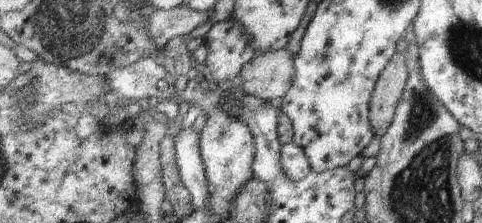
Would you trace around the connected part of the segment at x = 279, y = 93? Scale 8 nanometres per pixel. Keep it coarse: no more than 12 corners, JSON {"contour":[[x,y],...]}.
{"contour":[[263,53],[243,68],[247,95],[278,104],[295,81],[294,55]]}

